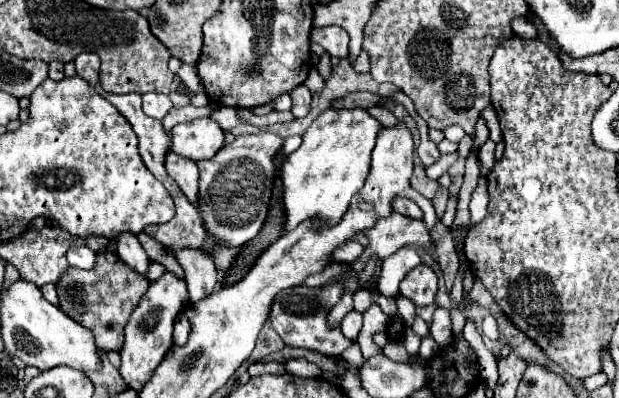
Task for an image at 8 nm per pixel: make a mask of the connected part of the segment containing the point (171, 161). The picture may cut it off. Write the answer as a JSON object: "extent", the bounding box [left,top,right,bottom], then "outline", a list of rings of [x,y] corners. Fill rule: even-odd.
{"extent":[164,150,198,206],"outline":[[[168,150],[164,166],[168,170],[168,176],[174,178],[174,182],[180,186],[180,190],[186,194],[186,198],[196,206],[198,200],[198,166],[196,162],[188,158],[180,158],[172,150]]]}

